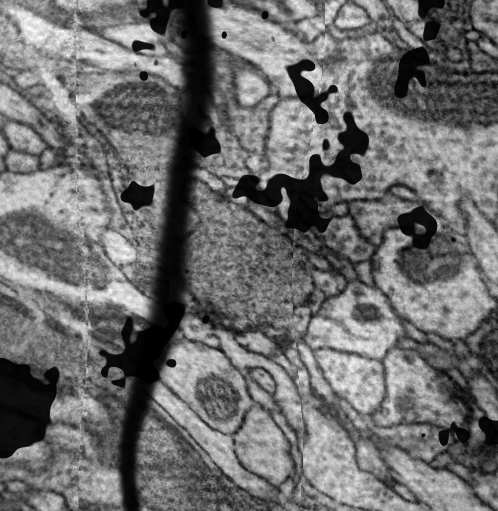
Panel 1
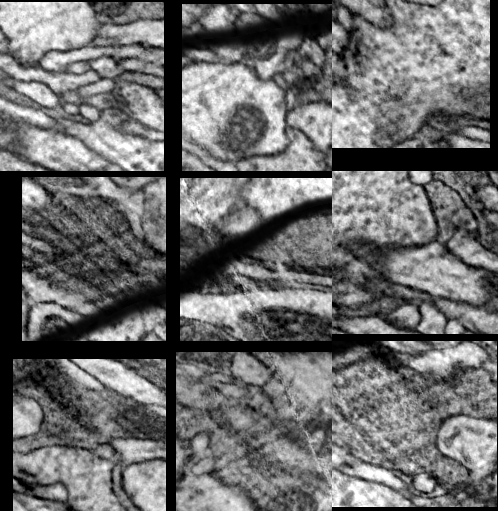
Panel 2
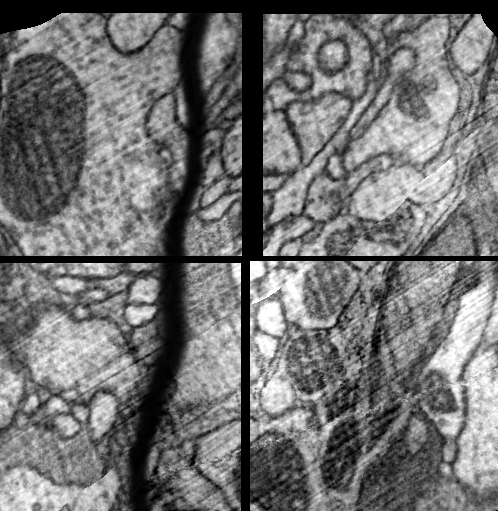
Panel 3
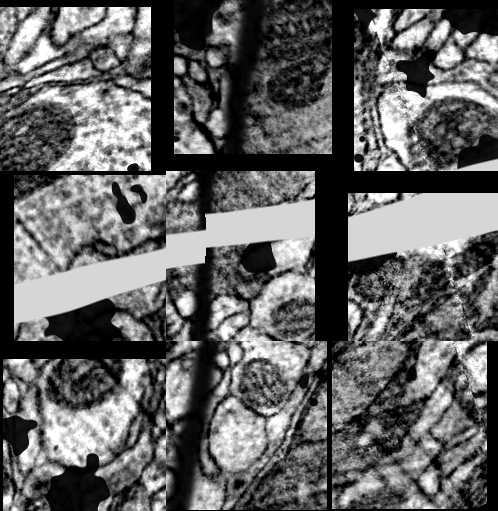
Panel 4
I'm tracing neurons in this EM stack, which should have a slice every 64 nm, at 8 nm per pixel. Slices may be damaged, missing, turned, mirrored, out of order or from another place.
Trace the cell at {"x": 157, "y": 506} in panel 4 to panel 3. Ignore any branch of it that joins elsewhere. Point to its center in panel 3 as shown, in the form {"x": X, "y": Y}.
{"x": 333, "y": 55}

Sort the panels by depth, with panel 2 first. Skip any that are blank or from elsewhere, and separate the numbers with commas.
2, 1, 4, 3

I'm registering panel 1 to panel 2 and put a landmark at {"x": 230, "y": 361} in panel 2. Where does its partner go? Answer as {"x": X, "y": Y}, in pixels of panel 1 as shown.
{"x": 130, "y": 258}

